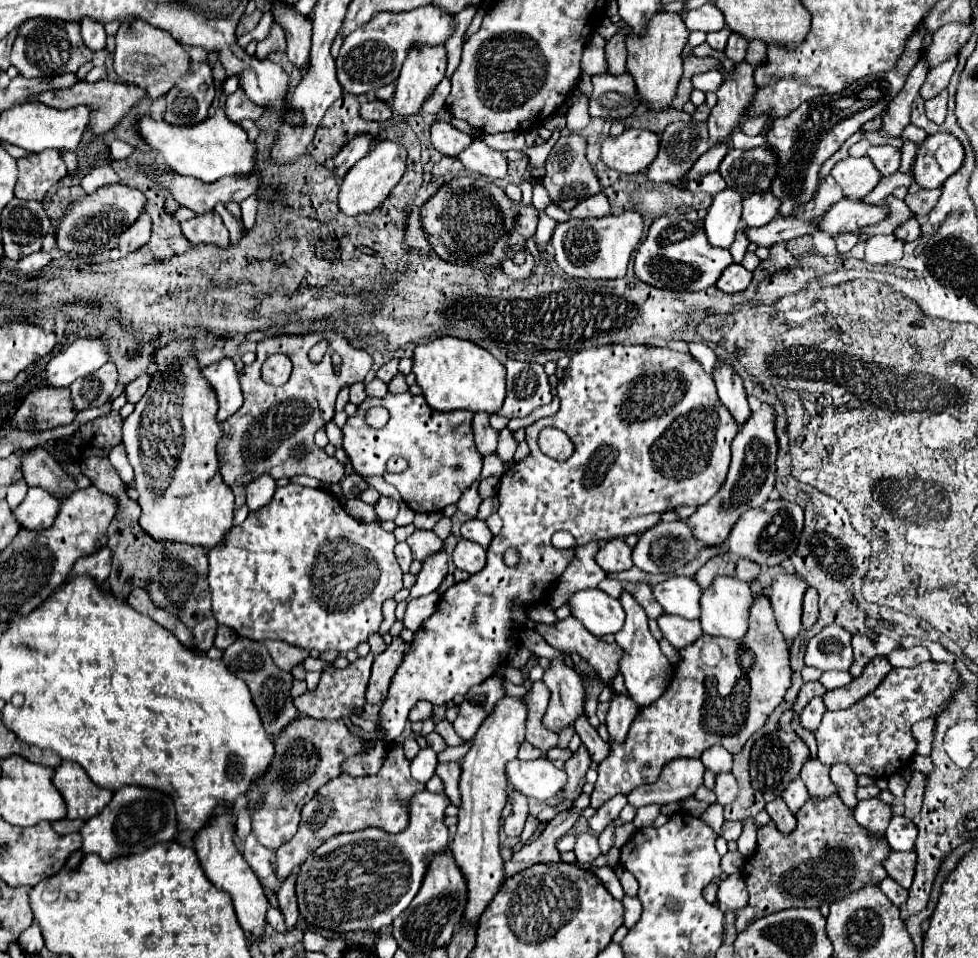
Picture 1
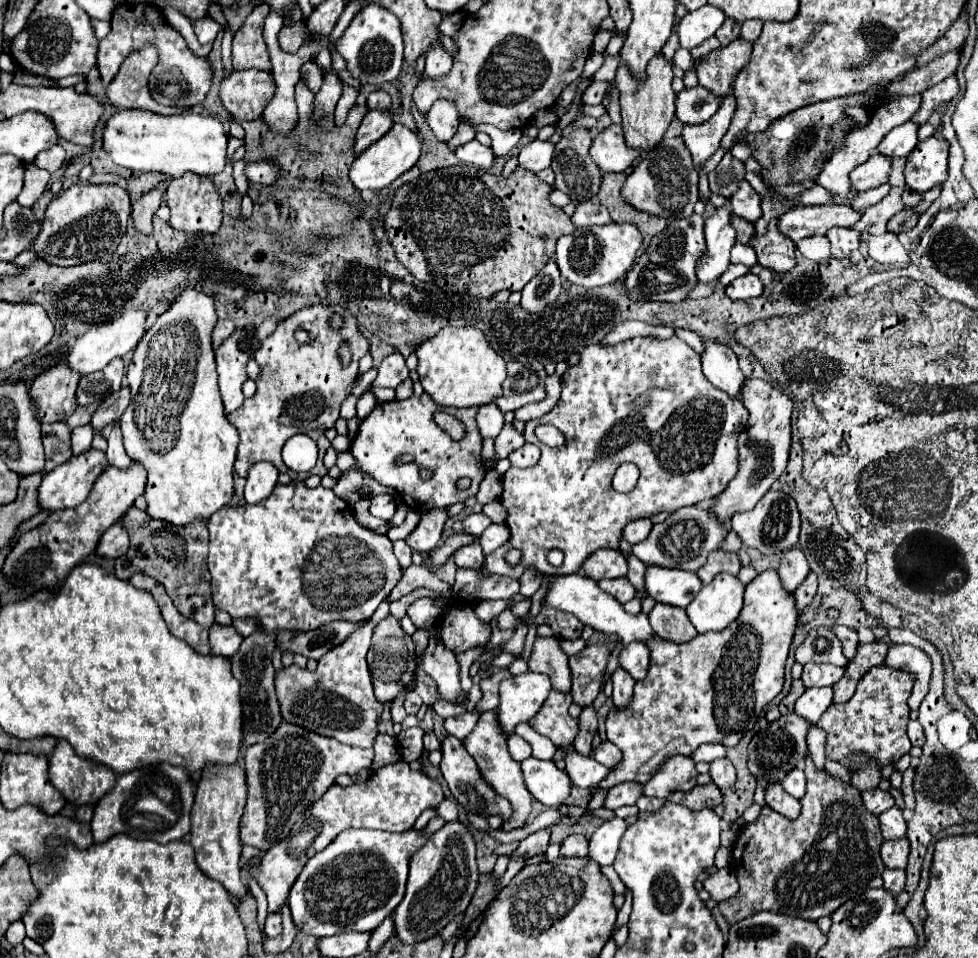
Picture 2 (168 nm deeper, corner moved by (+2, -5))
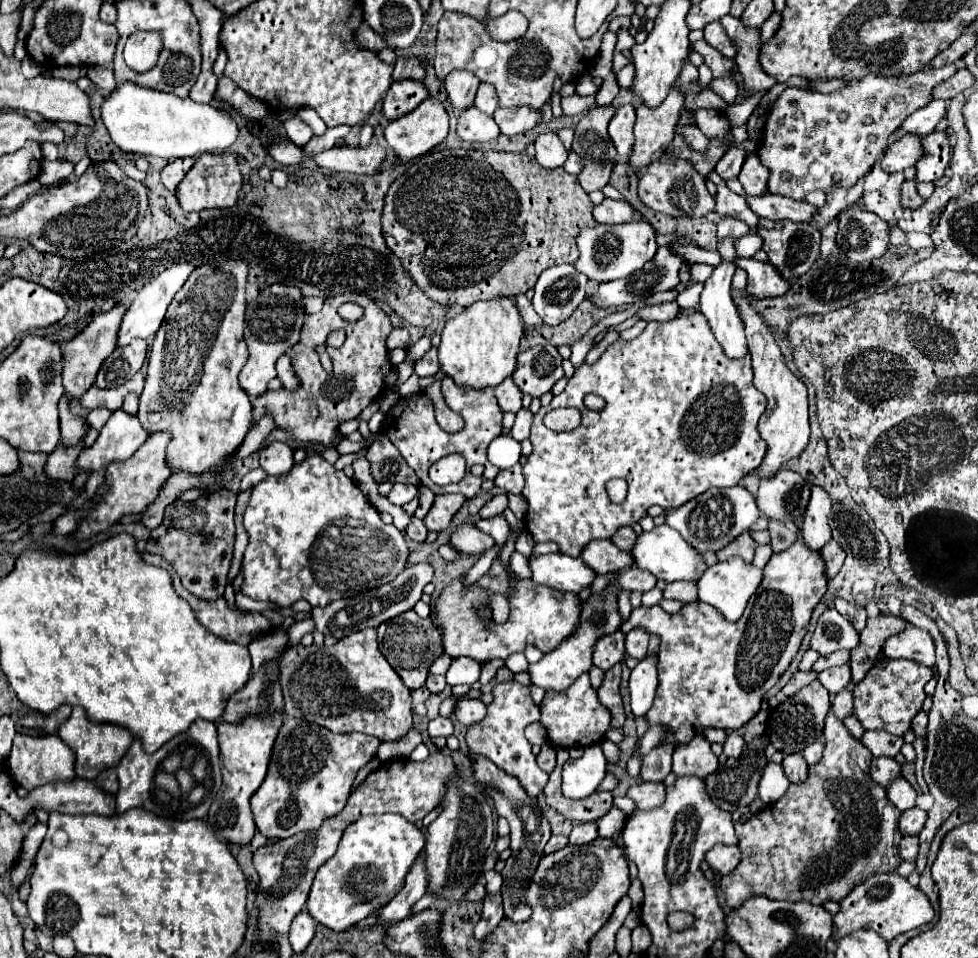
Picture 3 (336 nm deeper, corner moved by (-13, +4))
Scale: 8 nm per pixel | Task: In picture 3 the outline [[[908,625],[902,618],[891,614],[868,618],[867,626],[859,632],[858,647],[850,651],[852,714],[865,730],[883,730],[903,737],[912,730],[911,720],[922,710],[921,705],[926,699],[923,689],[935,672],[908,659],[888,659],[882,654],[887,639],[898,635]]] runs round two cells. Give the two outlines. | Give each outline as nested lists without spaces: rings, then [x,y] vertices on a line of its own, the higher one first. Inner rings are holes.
[[[880,614],[878,617],[868,618],[867,626],[859,632],[858,647],[850,651],[848,665],[852,675],[852,685],[863,681],[867,672],[883,656],[882,651],[887,639],[898,635],[908,625],[902,618],[894,617],[891,614]]]
[[[881,656],[863,678],[852,685],[853,716],[865,730],[883,730],[891,735],[905,736],[912,730],[911,720],[922,710],[926,699],[923,690],[935,672],[908,659],[888,659]]]

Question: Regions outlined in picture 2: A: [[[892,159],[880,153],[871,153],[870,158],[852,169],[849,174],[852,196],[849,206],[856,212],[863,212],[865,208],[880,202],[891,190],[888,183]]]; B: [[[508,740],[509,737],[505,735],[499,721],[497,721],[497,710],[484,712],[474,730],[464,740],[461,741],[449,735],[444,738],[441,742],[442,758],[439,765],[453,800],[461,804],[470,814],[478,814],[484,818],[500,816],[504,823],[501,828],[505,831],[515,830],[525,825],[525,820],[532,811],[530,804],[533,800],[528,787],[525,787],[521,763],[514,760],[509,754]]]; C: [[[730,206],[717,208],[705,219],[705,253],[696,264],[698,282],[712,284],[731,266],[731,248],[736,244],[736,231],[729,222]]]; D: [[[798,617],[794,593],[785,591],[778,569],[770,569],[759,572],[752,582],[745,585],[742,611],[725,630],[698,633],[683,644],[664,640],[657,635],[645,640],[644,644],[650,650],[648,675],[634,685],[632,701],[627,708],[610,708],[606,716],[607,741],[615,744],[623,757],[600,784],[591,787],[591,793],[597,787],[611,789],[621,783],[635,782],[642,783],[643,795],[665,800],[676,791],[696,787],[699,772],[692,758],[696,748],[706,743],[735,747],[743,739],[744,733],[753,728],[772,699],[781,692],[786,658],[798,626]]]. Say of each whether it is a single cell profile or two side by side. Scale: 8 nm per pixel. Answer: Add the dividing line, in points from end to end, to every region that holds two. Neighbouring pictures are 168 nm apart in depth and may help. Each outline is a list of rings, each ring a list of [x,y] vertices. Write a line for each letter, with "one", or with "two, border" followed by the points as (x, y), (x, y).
A: two, border (887, 183), (867, 190), (854, 190), (852, 192)
B: two, border (462, 741), (463, 747), (475, 761), (483, 779), (511, 805), (512, 815), (504, 823)
C: one
D: two, border (691, 757), (689, 755), (673, 755), (650, 779), (642, 784)

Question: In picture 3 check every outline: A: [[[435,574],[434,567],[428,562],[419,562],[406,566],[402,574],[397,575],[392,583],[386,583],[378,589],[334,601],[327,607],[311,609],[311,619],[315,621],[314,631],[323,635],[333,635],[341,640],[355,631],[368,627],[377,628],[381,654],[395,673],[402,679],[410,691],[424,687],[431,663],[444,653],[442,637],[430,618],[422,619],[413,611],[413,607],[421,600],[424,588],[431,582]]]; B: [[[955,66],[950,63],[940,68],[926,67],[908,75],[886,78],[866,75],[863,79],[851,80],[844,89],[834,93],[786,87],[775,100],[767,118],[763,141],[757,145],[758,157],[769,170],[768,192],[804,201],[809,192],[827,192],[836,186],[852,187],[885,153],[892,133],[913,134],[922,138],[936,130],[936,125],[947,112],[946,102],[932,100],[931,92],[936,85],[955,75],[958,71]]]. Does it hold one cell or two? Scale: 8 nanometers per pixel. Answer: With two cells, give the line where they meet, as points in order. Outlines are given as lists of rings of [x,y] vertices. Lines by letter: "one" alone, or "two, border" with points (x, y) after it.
A: two, border (412, 609), (404, 610), (375, 627)
B: two, border (931, 99), (927, 104), (915, 110), (901, 124), (899, 132)

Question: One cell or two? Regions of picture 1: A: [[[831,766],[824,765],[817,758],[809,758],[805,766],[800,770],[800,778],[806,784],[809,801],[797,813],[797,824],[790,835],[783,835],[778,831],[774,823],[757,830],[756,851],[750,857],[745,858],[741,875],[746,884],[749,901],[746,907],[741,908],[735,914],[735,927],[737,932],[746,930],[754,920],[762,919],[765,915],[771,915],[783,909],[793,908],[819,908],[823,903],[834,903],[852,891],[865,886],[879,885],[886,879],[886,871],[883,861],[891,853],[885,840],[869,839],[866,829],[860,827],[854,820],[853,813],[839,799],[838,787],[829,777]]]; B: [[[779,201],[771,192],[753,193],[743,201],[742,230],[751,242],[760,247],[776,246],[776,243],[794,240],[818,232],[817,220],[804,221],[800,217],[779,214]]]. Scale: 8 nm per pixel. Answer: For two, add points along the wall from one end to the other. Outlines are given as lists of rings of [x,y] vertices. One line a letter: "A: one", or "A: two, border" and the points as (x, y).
A: two, border (838, 796), (830, 795), (820, 801), (810, 799)
B: two, border (778, 213), (763, 226), (742, 227)

